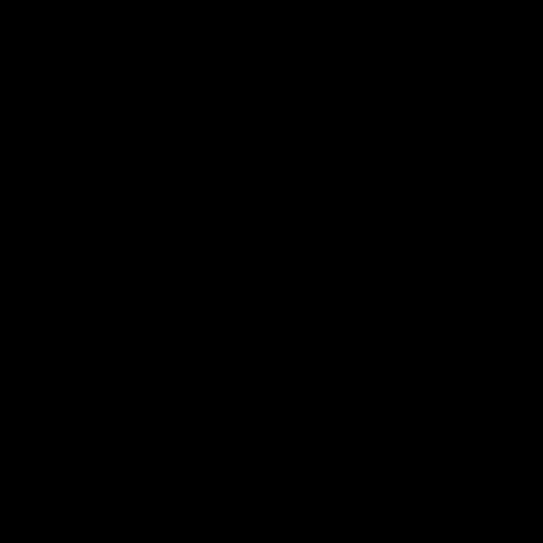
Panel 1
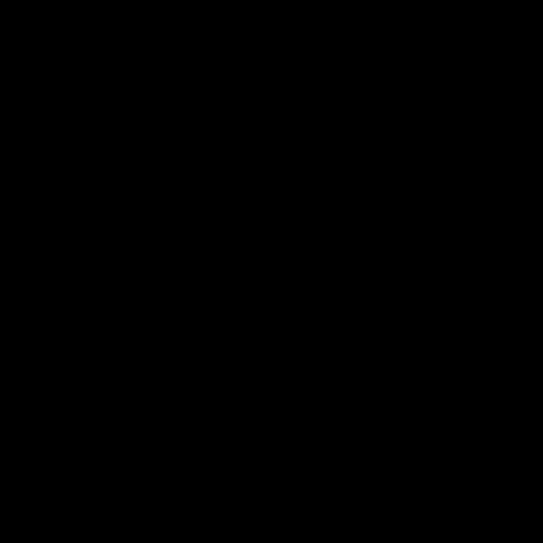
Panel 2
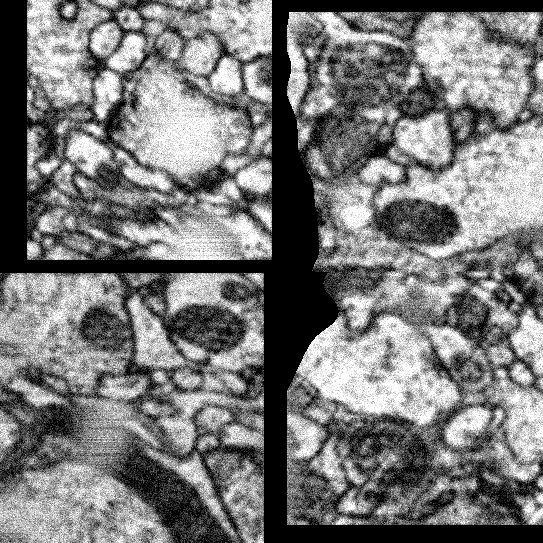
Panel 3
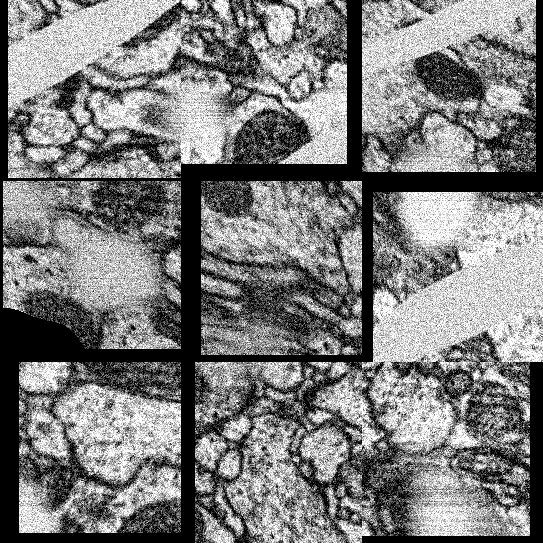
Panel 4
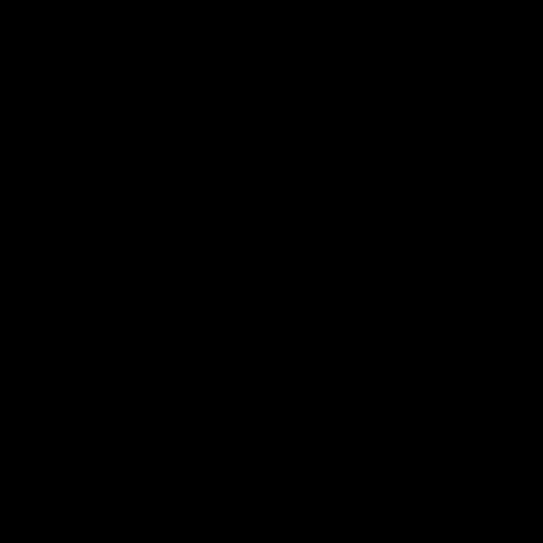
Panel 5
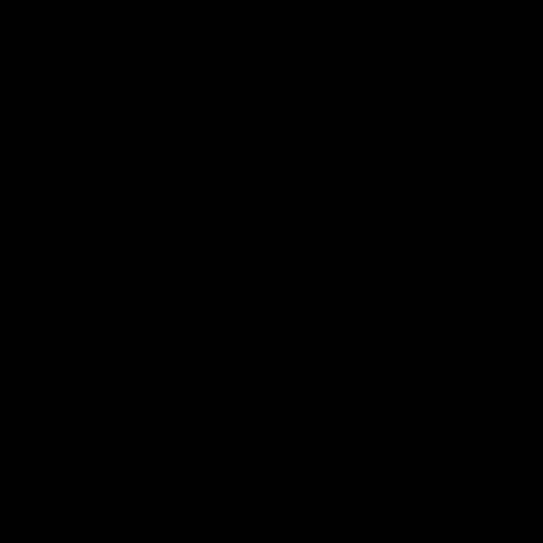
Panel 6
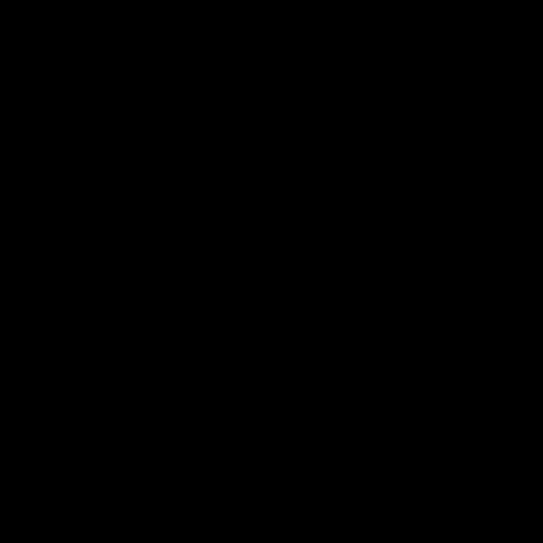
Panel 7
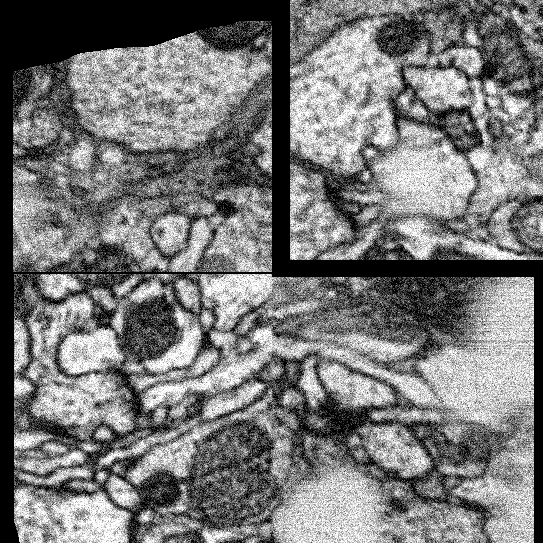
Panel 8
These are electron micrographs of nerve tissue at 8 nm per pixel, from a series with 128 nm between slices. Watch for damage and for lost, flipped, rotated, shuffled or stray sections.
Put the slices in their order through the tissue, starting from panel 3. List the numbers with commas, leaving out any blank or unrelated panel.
3, 4, 8

